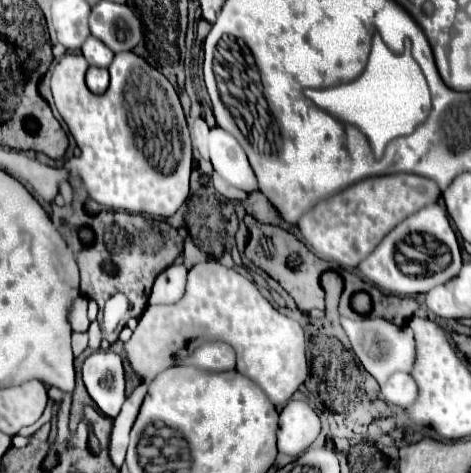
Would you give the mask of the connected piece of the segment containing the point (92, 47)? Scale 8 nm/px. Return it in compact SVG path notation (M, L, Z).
M89 36L85 40L85 44L81 46L81 52L83 52L85 60L89 62L89 66L97 66L97 68L107 68L115 56L101 40L97 40L93 36Z

